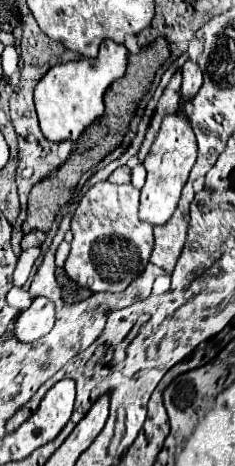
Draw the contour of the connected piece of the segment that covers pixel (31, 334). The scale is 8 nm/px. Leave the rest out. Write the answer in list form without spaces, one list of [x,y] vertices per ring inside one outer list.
[[[36,297],[32,305],[22,311],[16,319],[16,339],[22,343],[32,343],[46,335],[54,325],[54,303],[46,297]]]

